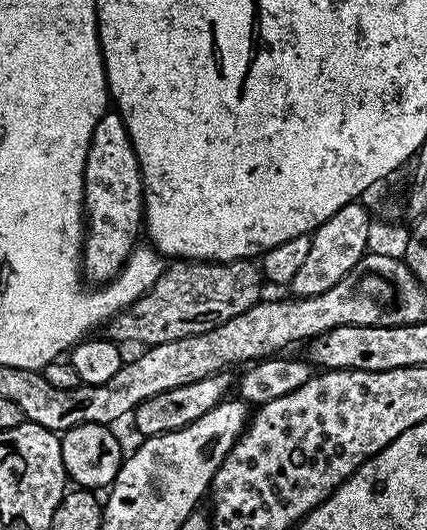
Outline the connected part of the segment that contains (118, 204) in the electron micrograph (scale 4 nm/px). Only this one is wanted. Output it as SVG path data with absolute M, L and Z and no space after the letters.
M117 112L101 116L91 134L91 147L85 160L83 177L83 208L85 211L85 249L82 273L91 284L111 281L136 249L135 237L144 225L143 181L129 132Z

